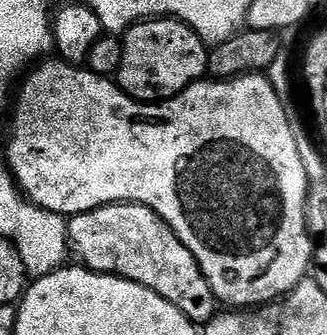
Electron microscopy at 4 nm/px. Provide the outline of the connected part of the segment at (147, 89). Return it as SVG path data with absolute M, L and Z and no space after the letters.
M148 18L131 25L122 37L123 53L121 66L117 73L117 83L127 95L140 102L158 102L169 100L184 92L190 84L198 84L207 76L208 45L192 28L182 20L174 18Z

